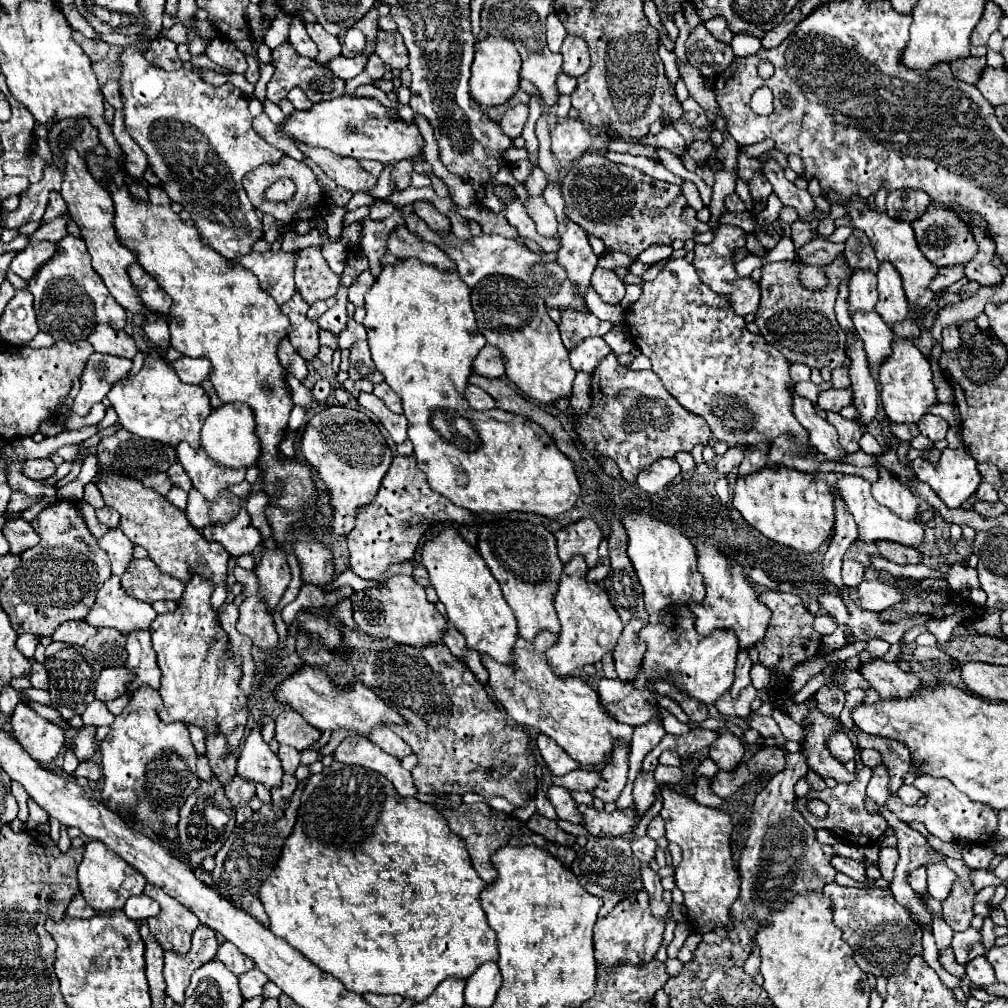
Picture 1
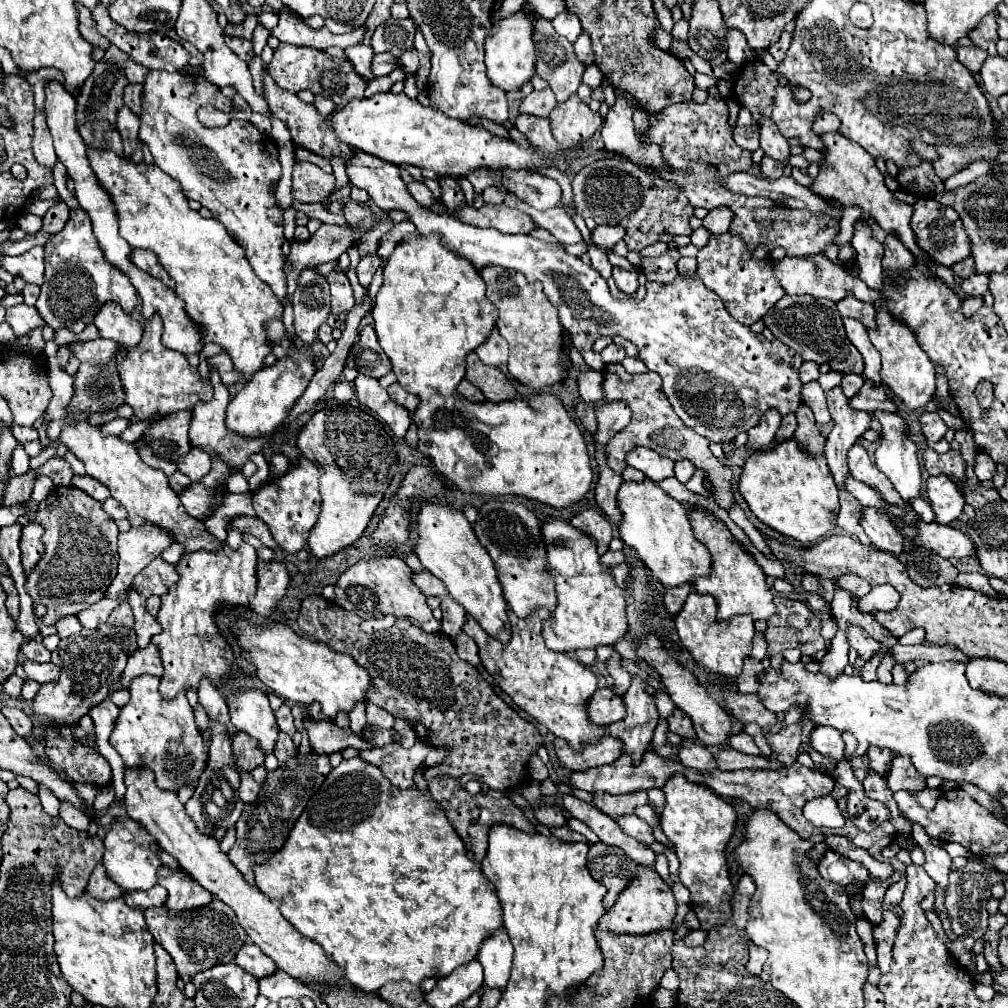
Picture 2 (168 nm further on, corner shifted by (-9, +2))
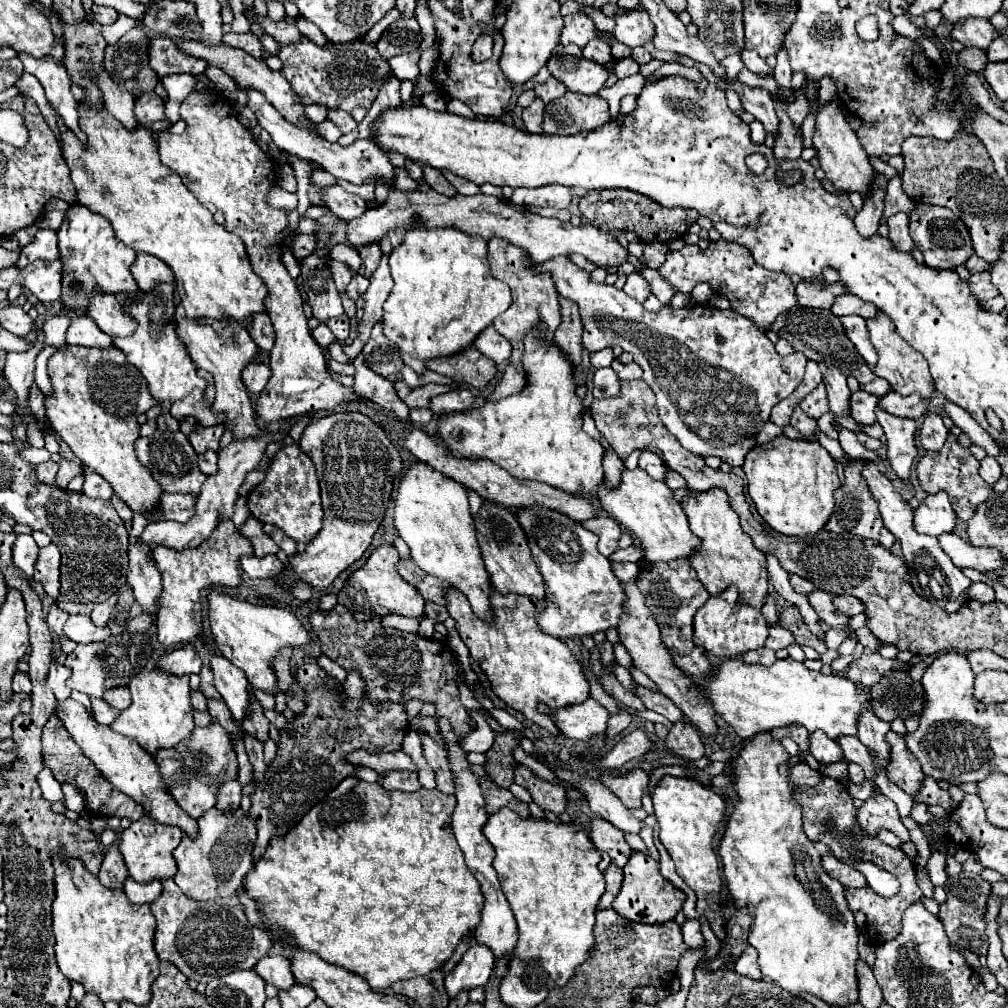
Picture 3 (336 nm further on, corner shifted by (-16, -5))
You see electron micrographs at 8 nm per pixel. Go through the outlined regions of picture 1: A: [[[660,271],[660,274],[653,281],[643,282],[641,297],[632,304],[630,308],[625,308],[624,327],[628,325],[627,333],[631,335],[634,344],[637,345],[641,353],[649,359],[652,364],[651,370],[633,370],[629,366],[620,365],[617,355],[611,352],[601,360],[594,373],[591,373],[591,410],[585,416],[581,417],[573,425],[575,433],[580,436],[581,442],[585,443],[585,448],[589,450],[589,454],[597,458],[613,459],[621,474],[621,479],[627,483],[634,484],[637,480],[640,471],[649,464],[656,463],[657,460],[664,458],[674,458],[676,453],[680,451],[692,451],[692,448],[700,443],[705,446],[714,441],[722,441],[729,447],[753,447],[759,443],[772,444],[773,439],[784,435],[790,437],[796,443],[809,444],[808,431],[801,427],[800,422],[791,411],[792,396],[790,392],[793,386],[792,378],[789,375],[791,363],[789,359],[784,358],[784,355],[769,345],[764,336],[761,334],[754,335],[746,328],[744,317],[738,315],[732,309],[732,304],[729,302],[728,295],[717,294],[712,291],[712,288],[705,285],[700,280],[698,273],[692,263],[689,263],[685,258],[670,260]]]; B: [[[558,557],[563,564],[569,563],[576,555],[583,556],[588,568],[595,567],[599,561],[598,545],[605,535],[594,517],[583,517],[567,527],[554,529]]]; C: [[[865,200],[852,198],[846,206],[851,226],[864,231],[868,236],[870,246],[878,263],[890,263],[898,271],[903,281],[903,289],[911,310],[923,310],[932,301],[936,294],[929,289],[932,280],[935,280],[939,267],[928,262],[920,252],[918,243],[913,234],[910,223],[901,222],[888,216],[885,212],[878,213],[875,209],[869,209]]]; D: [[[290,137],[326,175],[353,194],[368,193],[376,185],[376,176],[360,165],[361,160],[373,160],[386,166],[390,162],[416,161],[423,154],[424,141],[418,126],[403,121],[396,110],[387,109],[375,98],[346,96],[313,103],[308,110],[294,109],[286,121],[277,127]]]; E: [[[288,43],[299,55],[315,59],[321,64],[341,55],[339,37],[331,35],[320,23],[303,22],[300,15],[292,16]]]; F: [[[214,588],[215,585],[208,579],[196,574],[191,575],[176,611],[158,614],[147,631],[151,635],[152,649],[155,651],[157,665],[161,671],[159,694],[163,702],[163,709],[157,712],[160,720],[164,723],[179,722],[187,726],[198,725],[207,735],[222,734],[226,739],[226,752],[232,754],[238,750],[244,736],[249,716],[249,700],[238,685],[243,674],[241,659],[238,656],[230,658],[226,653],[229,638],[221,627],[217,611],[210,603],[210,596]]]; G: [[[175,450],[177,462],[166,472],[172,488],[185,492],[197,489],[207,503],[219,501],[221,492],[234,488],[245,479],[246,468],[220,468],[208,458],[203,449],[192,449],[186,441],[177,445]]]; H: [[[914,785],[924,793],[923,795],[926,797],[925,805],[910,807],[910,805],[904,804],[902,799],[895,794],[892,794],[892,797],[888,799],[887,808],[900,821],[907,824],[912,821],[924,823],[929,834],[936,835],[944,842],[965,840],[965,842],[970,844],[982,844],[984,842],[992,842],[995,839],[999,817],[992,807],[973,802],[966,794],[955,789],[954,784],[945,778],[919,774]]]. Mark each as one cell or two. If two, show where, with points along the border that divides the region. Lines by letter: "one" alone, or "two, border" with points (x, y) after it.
A: two, border (651, 369), (681, 406), (699, 415), (704, 420), (711, 431), (712, 439)
B: one
C: one
D: two, border (296, 143), (301, 142), (310, 146), (327, 148), (341, 156), (355, 158), (358, 162)
E: two, border (304, 22), (304, 30), (318, 50), (315, 60)
F: one
G: two, border (177, 462), (188, 475), (193, 487)
H: one

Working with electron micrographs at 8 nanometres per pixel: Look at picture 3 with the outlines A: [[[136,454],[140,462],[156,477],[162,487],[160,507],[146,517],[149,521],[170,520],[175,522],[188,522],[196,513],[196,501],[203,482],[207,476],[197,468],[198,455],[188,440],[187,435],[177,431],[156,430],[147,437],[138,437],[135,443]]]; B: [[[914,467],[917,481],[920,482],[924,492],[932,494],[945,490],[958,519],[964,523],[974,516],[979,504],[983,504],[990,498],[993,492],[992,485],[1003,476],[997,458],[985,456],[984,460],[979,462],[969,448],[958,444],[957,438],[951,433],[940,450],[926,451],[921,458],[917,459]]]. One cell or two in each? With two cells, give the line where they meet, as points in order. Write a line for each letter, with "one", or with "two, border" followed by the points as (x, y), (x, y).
A: two, border (163, 492), (190, 492), (197, 495)
B: two, border (980, 462), (978, 464), (978, 475), (991, 485)

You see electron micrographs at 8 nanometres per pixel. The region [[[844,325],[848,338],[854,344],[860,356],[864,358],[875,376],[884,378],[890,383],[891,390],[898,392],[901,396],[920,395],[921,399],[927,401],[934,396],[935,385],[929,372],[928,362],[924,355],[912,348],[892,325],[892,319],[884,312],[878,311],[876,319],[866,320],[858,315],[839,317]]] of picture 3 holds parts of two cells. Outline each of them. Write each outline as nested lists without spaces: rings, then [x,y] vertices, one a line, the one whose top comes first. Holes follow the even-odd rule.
[[[878,311],[876,319],[867,321],[870,340],[878,352],[878,362],[873,371],[875,376],[884,378],[890,383],[891,390],[898,392],[901,396],[920,395],[921,399],[927,401],[934,396],[935,385],[929,372],[928,362],[924,355],[912,348],[892,325],[892,319],[884,312]]]
[[[858,315],[839,317],[839,320],[857,352],[864,358],[870,369],[874,369],[878,362],[878,352],[870,340],[867,320]]]

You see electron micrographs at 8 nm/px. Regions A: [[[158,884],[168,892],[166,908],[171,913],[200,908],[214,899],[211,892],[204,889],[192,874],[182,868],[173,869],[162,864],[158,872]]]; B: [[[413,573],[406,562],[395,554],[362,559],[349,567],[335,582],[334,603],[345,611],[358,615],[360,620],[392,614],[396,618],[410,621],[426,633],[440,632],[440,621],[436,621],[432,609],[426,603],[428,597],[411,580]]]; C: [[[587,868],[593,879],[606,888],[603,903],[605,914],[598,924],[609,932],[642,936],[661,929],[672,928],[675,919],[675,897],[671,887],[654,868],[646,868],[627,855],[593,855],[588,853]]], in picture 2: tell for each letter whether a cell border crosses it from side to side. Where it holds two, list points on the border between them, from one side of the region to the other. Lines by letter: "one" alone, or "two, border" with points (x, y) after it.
A: one
B: one
C: two, border (638, 864), (635, 875), (620, 891), (612, 907), (606, 910)

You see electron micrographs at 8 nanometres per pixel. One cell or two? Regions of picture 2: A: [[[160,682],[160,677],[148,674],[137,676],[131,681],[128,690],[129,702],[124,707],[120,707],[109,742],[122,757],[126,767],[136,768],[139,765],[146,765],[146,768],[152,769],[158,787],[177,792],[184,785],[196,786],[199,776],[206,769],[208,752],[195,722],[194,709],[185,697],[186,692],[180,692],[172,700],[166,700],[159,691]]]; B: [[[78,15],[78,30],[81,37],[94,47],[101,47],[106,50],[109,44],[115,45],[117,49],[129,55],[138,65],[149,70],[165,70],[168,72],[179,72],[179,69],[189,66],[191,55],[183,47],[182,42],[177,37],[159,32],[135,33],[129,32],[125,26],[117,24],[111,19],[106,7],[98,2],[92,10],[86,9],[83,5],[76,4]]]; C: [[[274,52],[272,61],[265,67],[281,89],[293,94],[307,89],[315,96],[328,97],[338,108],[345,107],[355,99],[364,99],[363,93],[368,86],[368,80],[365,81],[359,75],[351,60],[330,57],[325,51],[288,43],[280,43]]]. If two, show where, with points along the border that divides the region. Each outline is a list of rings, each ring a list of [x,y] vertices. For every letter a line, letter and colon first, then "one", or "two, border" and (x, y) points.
A: one
B: two, border (91, 10), (91, 16), (94, 19), (96, 28), (110, 43)
C: one

